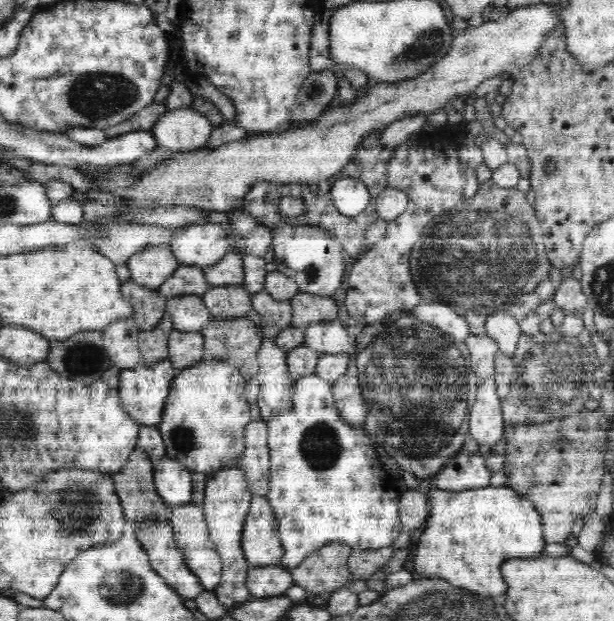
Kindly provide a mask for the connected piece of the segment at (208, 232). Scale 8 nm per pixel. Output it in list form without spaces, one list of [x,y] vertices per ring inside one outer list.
[[[192,224],[180,227],[169,248],[182,266],[213,267],[234,250],[222,224]]]

